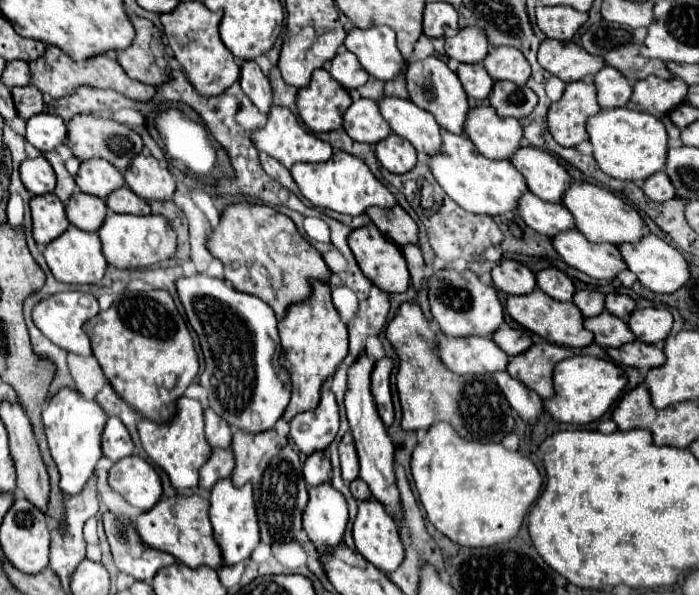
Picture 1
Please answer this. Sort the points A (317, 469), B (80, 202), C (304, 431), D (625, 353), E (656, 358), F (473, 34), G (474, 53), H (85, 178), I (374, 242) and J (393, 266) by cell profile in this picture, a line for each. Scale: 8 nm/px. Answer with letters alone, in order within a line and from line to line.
A
B
C
D E
F G
H
I J

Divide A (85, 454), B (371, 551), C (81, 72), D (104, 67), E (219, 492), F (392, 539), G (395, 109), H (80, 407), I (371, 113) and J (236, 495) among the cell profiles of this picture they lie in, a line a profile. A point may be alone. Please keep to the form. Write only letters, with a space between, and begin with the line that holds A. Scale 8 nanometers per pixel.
A H
B F
C D
E J
G
I

